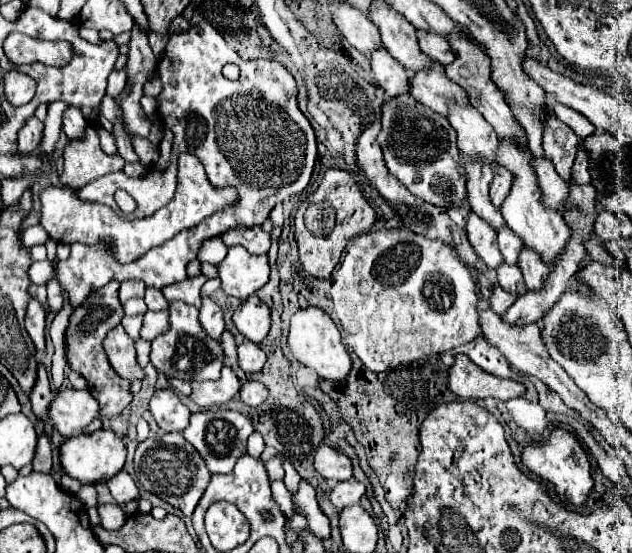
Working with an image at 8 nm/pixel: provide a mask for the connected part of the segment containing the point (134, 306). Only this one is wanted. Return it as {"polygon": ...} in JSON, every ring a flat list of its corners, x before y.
{"polygon":[[130,299,124,303,124,313,126,315,138,315,138,313,146,313,148,307,144,303,144,299]]}

